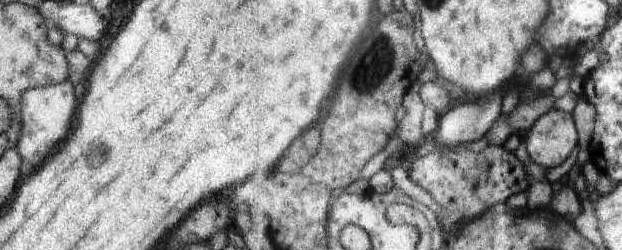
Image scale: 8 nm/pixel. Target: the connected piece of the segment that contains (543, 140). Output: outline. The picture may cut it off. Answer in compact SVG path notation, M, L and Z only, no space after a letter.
M552 108L529 131L531 158L545 170L563 165L579 146L578 129L572 113Z

